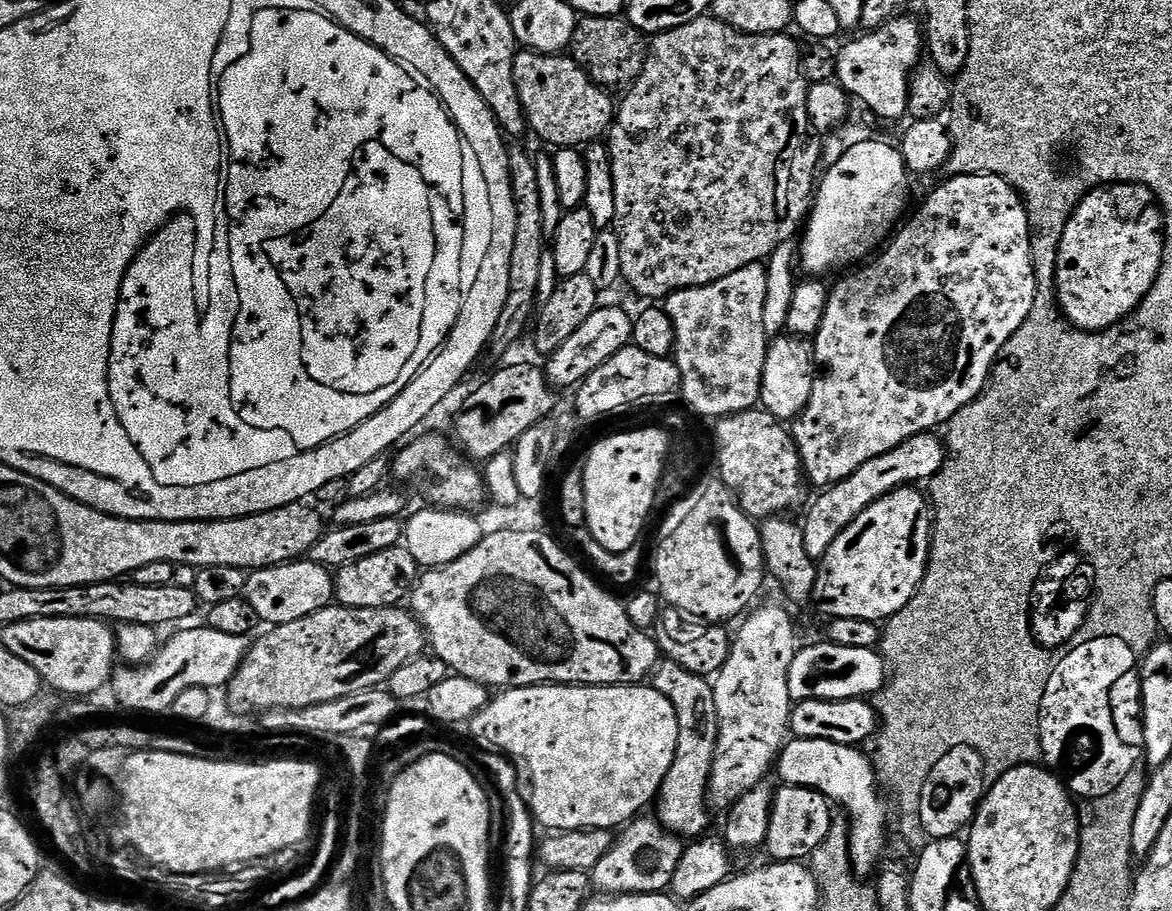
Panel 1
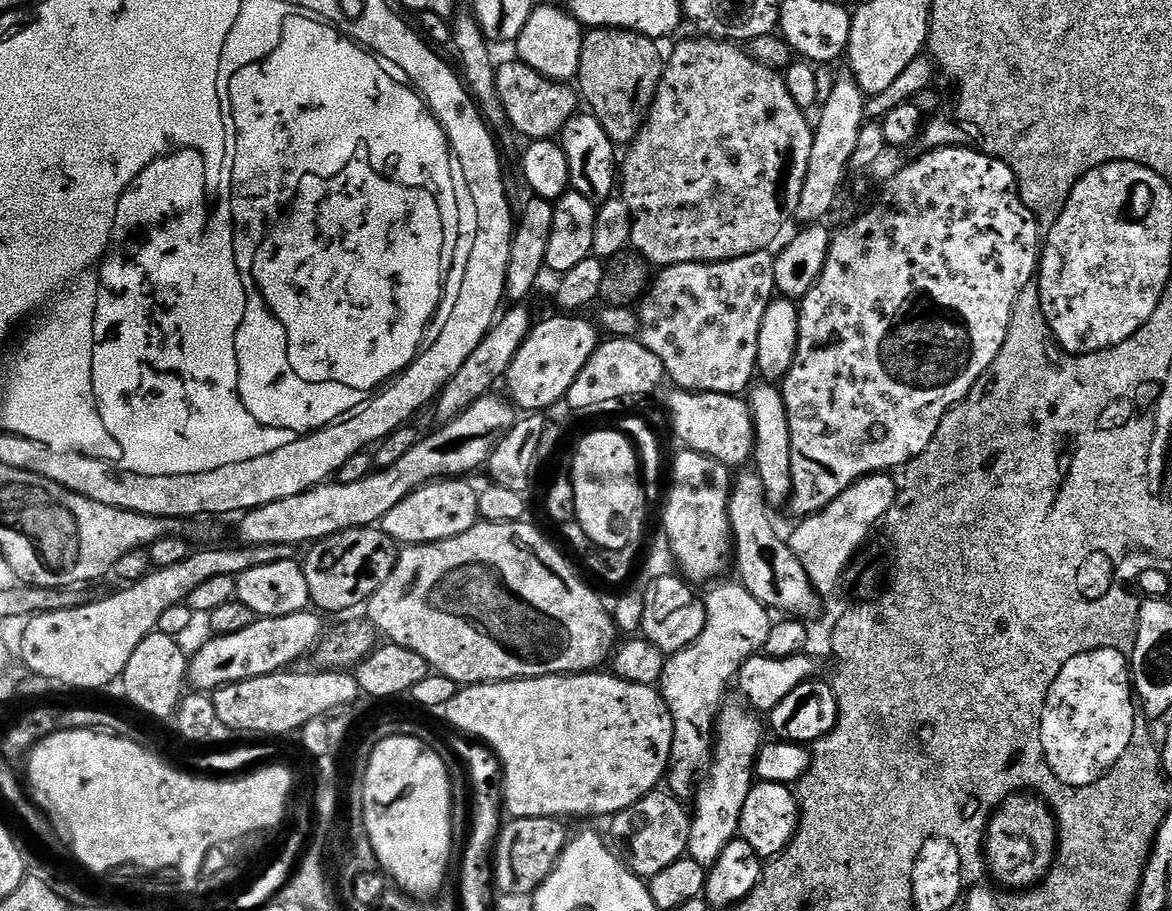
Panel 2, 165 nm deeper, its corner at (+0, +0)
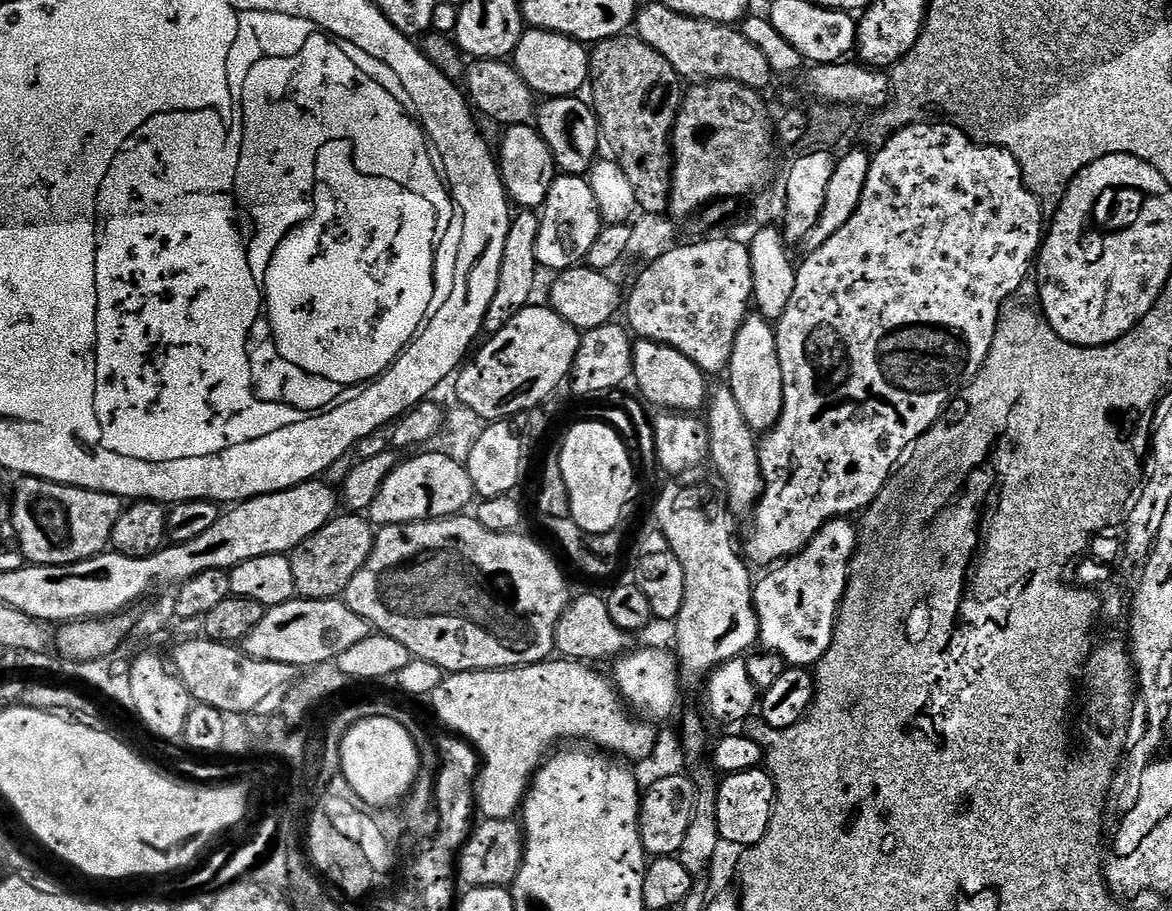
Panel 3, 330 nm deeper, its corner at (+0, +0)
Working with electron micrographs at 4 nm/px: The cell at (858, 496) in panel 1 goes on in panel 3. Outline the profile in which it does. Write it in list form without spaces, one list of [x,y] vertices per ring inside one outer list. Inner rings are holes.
[[[848,518],[829,520],[822,530],[802,551],[773,567],[769,576],[759,577],[754,588],[756,613],[760,618],[759,643],[769,653],[780,655],[788,666],[808,668],[815,666],[824,656],[820,652],[820,624],[828,624],[828,616],[840,613],[840,603],[848,585],[848,567],[852,565],[852,557],[856,554],[858,528]]]

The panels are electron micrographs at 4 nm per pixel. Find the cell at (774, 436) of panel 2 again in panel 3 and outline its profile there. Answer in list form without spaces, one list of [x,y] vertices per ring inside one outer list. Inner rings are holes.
[[[749,314],[742,322],[742,330],[736,339],[734,354],[726,369],[726,384],[732,389],[733,396],[749,427],[756,434],[763,434],[780,420],[784,409],[784,383],[782,382],[782,362],[778,362],[778,342],[776,329],[759,314]]]

